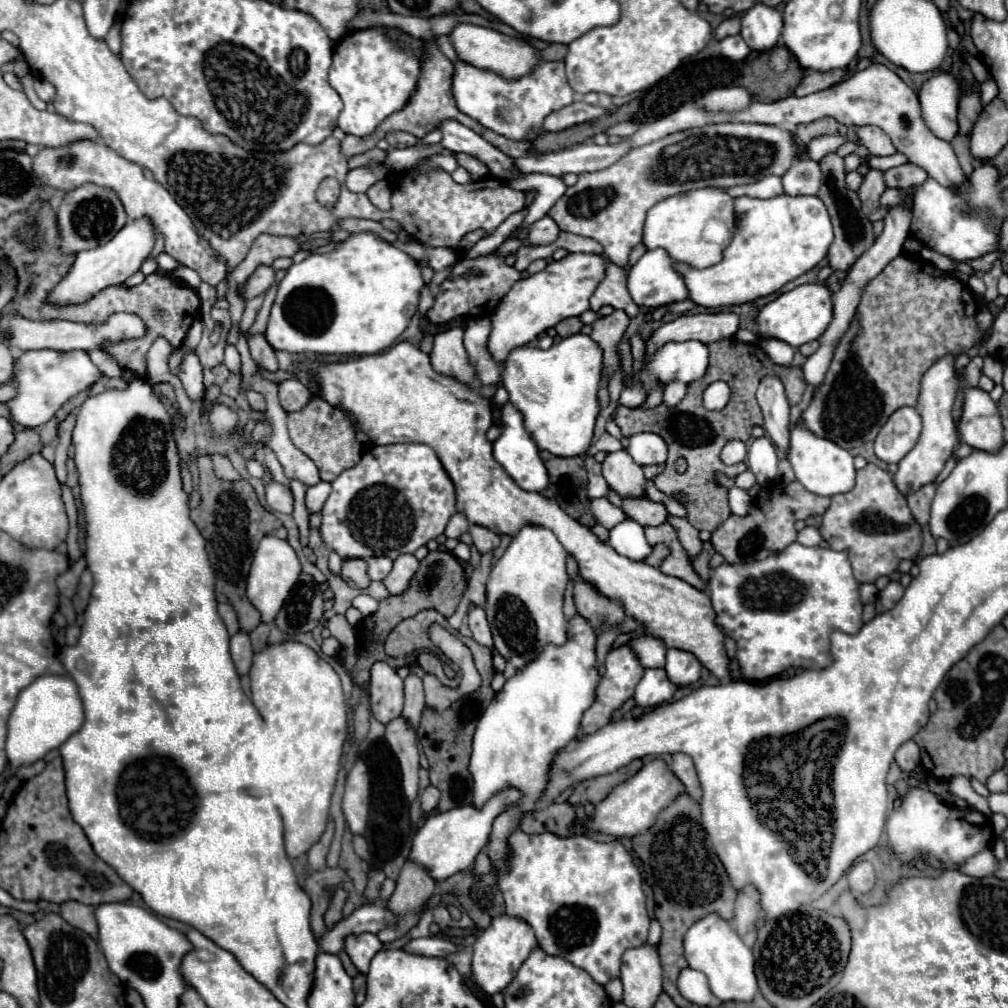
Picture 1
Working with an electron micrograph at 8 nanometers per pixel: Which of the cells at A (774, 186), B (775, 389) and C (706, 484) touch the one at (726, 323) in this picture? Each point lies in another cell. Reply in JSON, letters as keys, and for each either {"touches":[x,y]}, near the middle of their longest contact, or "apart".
{"A":"apart","B":"apart","C":{"touches":[720,340]}}

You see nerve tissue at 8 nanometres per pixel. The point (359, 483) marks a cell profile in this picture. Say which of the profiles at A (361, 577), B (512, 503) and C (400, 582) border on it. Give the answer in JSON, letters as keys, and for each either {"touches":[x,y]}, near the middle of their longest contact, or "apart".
{"A":{"touches":[356,558]},"B":{"touches":[436,456]},"C":{"touches":[403,553]}}

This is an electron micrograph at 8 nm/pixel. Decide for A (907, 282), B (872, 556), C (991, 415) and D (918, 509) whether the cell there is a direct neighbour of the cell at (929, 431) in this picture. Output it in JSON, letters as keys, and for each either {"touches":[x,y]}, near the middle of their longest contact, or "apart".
{"A":{"touches":[926,371]},"B":{"touches":[896,486]},"C":{"touches":[957,431]},"D":{"touches":[920,487]}}

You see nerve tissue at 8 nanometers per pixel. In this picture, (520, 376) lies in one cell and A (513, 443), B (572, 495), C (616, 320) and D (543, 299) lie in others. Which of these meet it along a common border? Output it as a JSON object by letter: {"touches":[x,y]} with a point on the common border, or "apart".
{"A":{"touches":[524,425]},"B":{"touches":[561,456]},"C":{"touches":[601,369]},"D":{"touches":[515,348]}}

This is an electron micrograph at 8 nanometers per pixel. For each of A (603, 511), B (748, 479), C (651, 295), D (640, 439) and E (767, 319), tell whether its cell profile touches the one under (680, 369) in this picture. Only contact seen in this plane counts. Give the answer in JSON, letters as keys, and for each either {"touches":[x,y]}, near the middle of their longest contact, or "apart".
{"A":"apart","B":"apart","C":"apart","D":"apart","E":"apart"}

